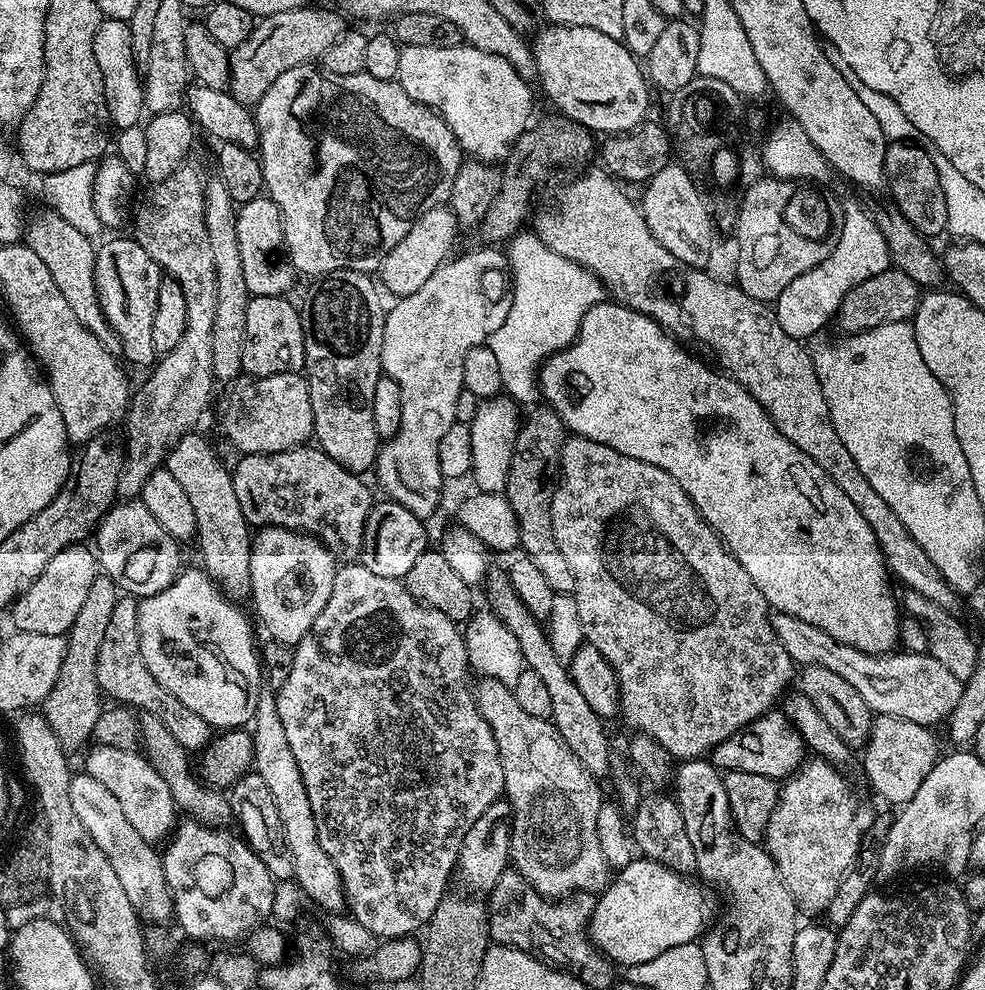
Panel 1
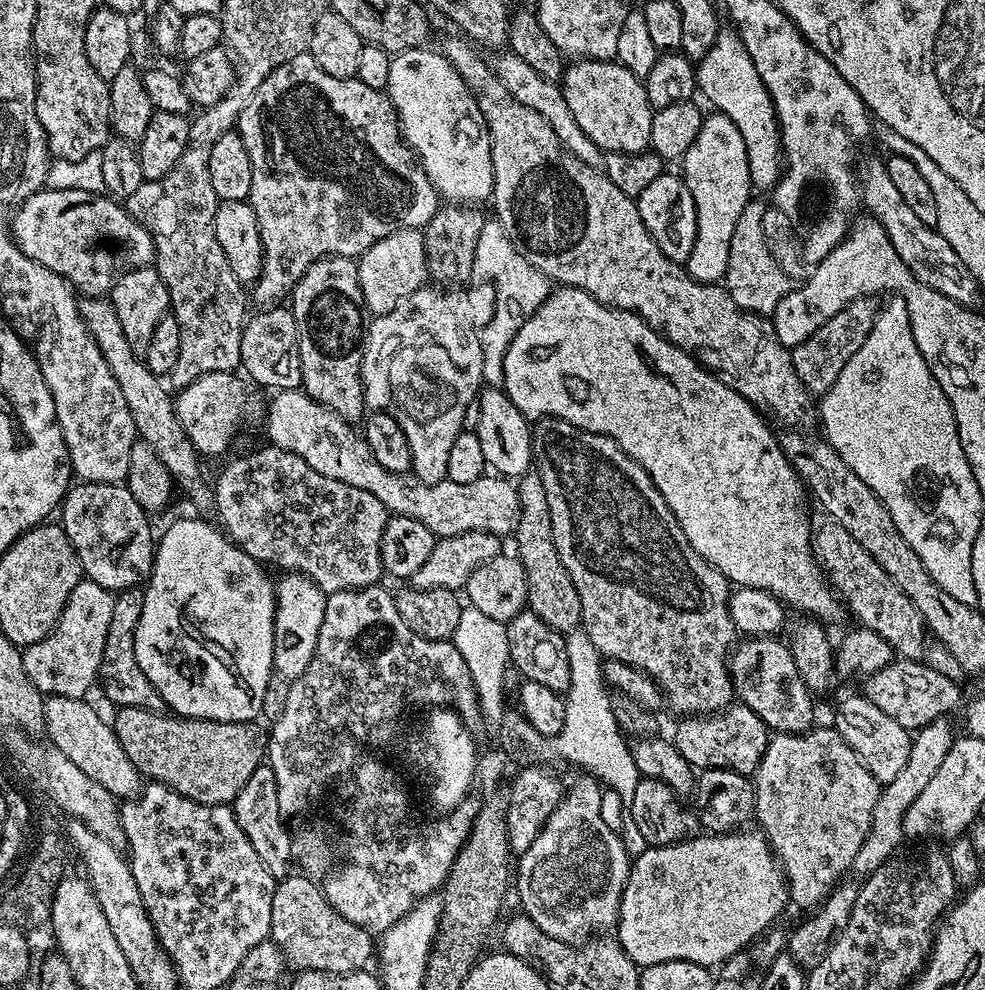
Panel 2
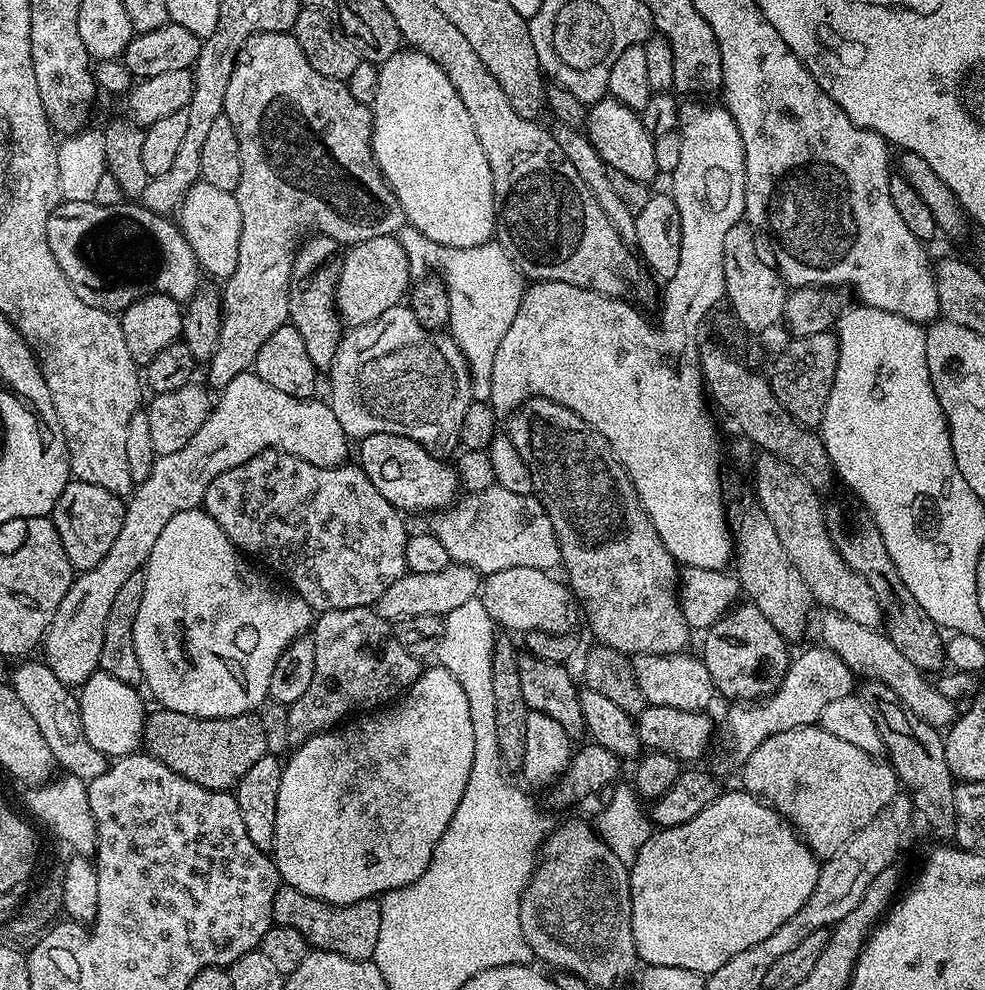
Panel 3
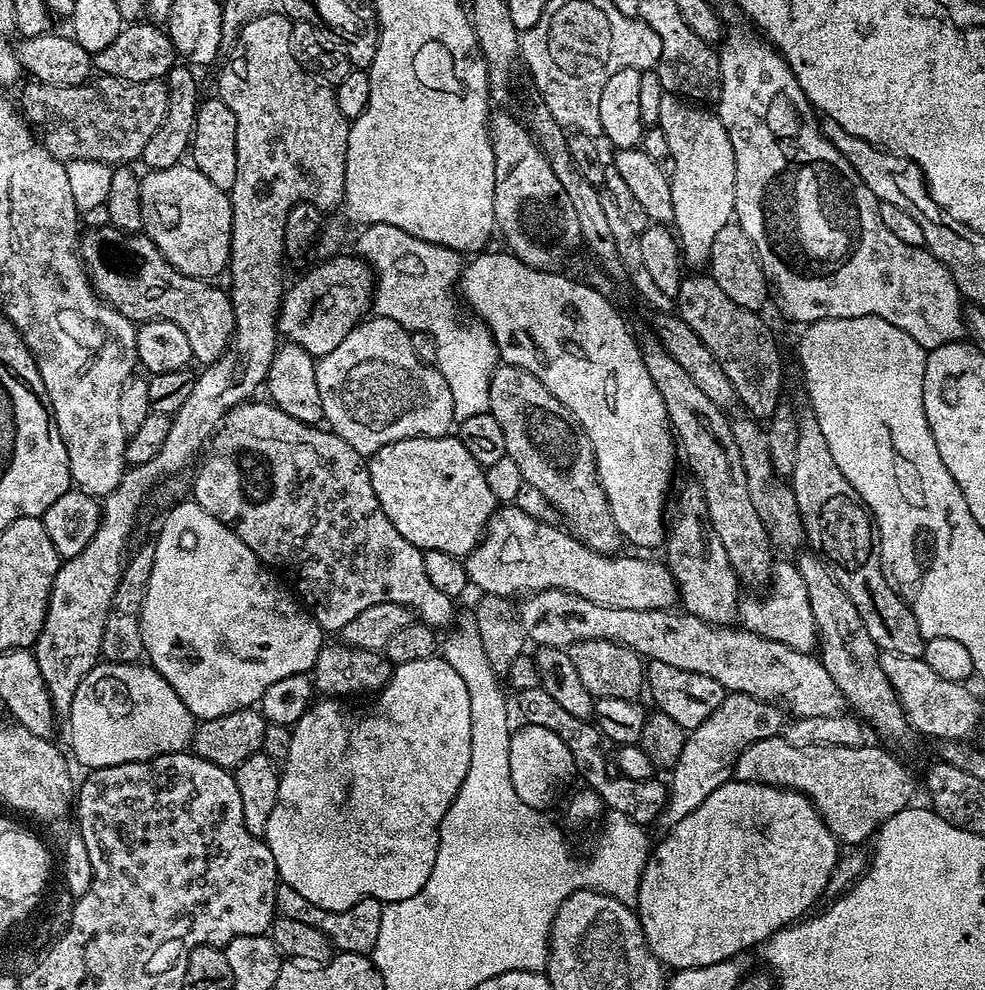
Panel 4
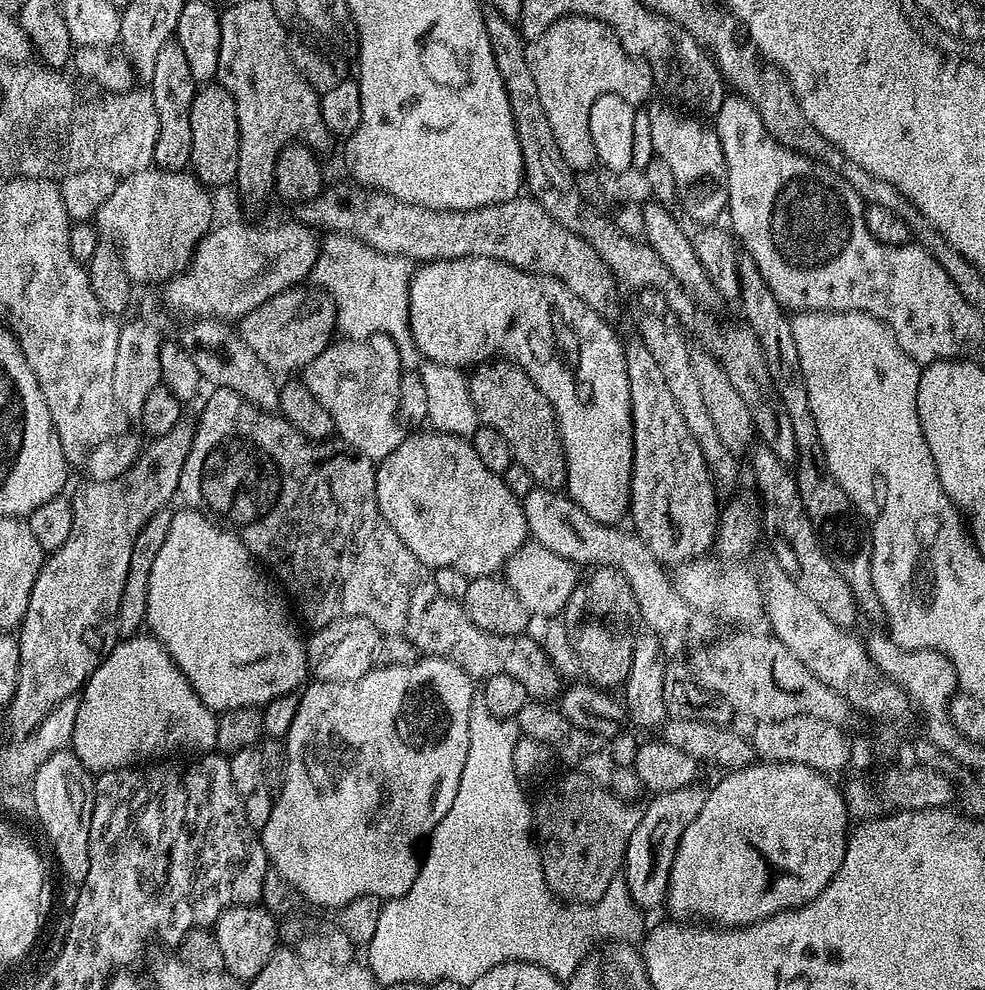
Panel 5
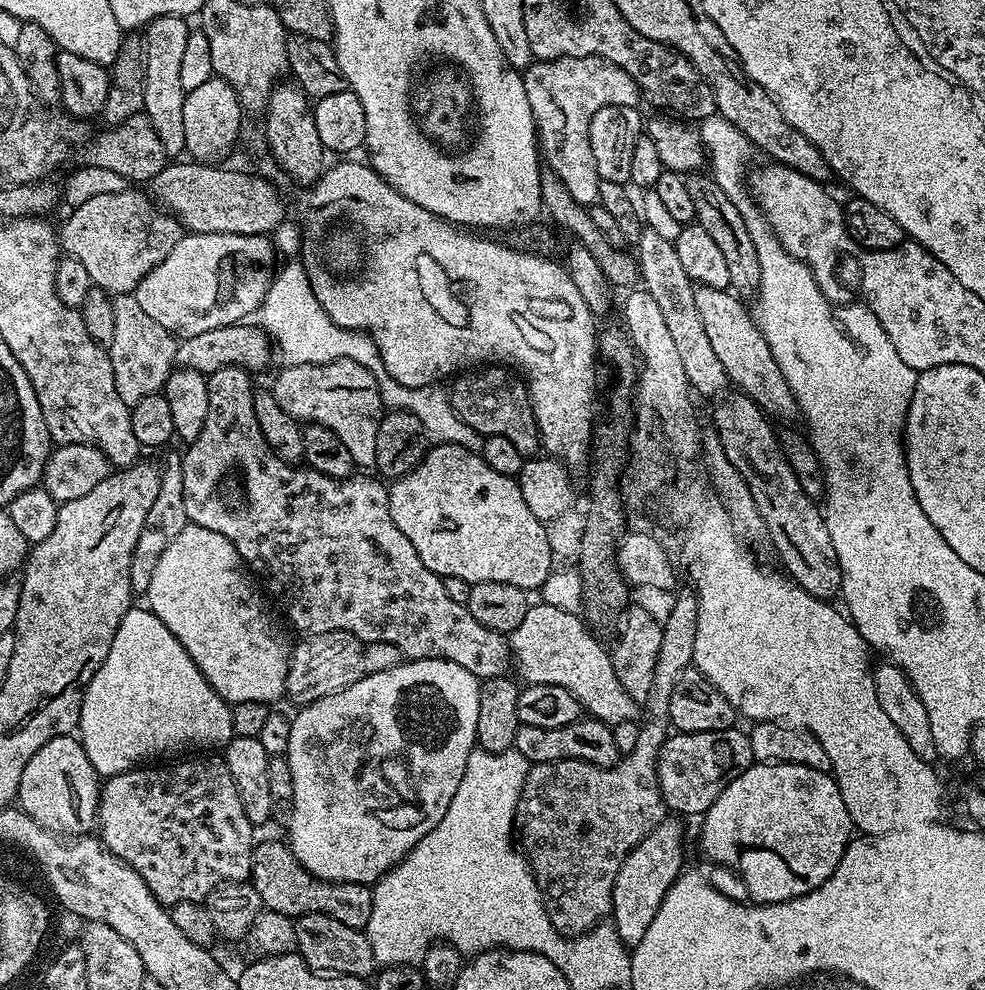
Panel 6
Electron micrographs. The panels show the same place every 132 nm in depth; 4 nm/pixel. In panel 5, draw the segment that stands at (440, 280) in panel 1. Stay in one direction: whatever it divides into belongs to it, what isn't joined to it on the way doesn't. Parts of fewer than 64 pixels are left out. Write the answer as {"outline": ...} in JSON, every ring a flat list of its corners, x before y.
{"outline":[[383,334,371,337,370,342,340,338,329,344,326,350,322,350,322,354,318,354,318,358,314,358,314,362,310,362,302,372,302,382,310,390,310,394,314,394,314,398,318,398,318,402,322,402,326,410,330,410,330,418,334,418,339,439,366,454,366,458,373,462,384,460,390,450,394,450,404,441,406,435,405,425,398,422,402,391,400,356,401,349]]}

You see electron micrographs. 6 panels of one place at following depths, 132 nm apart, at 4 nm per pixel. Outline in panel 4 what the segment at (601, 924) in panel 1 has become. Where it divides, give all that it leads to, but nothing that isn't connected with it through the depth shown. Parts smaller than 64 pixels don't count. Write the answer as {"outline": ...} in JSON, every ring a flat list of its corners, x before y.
{"outline":[[735,778,729,780,718,790,714,790,714,794,710,794,710,798,706,798,706,802,702,802,702,806,694,810,694,814,686,814,686,818,682,818,667,830,669,832,657,844,655,841,654,847,649,851,642,882,638,886,638,898,634,911,640,917,640,925,650,950,656,955,661,965,669,969,672,967,672,970,701,968,739,957,744,954,740,952,754,947,755,944,756,947,763,945,765,940,769,940,781,928,797,923,809,911,807,908,820,895,823,897,827,893,832,871,836,869,836,861,842,855,836,836,825,826,824,819,820,817,820,811,812,805,812,801,807,796,786,788,775,788,773,784,747,784,746,781]]}

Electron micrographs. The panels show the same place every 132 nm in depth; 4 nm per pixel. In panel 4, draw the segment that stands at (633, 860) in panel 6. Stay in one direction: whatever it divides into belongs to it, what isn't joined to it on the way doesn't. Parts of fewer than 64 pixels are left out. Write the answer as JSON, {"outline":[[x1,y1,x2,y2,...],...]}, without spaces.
{"outline":[[741,692,727,693,722,706,718,706,706,722,688,732,686,746,682,746,678,762,670,769,672,780,668,784,668,805,664,807,663,819,674,825,686,818,686,814,694,814,714,790,733,779,736,763,746,746,781,735,784,716,785,709,779,703,759,700]]}

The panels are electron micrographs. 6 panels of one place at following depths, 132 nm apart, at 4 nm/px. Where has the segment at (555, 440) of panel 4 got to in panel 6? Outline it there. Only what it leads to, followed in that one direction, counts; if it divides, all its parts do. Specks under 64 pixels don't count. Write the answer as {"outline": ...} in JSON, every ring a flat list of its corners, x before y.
{"outline":[[480,366,457,375,452,382,452,388,447,389,448,401,454,414,458,414,466,426,483,437,504,435,524,458,535,457,541,451,532,401,528,398,528,385,515,371,504,366]]}

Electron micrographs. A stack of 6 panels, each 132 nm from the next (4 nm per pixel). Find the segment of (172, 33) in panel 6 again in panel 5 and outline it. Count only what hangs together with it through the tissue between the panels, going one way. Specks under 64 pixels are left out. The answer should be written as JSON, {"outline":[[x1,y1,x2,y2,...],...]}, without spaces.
{"outline":[[173,38,158,50,154,65,154,78,150,81,154,98,154,111,158,114,158,142,154,142,153,165,164,172,183,172,191,165,190,158,190,106,198,91,198,82,190,74,186,54]]}

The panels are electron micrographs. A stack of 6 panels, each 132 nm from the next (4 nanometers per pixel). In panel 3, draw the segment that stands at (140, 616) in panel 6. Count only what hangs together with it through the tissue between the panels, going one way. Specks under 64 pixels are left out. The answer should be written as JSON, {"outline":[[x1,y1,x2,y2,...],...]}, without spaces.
{"outline":[[99,670,86,683,79,685,80,725,86,742,102,755,109,758,129,756,141,747,146,711,136,691,133,685,118,682,118,678,110,678,110,674]]}

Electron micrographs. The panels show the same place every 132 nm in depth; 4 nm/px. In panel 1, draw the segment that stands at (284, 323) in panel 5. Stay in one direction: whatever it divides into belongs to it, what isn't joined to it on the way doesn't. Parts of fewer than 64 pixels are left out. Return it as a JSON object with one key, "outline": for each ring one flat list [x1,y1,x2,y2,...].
{"outline":[[447,207,426,210,426,214,422,214,410,230,406,230,406,238,402,238,402,242,398,242,398,246,394,246,394,250,390,250,390,254,386,254,380,263,378,280,383,291,393,292,396,298,414,294,414,290,418,290,418,286,422,286,422,282,426,282,453,255,456,230,458,223,455,214]]}

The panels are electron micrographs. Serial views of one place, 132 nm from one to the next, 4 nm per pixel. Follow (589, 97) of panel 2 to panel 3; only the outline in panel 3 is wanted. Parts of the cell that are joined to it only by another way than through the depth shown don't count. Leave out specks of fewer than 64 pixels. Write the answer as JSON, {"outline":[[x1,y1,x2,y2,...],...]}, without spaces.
{"outline":[[611,98,599,100,597,104,588,108,588,119,586,121,586,135,590,143,593,144,594,150,598,152,609,168,622,170,626,178,634,178,634,182,642,182,651,185,652,179,658,176,654,160,654,138,642,126,639,111,635,108,628,108,622,102]]}

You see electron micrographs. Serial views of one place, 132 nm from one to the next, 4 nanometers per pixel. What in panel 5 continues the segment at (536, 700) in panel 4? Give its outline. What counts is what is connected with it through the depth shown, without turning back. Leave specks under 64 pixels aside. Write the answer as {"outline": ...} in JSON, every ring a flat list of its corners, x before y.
{"outline":[[530,702,522,706,522,710,518,710,514,719,520,728,521,736,529,736,551,748,555,759,559,763,561,760,562,763,569,764,567,767,571,771,580,772,623,800,636,802,639,801,640,795,645,795,644,783,638,778,636,771,631,768,616,767,614,754,610,754,609,737,578,730,574,722,570,722,560,713,559,707,548,702]]}

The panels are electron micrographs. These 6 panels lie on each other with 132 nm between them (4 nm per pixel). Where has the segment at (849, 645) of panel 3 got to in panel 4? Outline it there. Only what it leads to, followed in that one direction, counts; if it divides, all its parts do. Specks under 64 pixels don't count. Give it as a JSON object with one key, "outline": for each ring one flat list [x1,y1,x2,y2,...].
{"outline":[[777,559,772,565,767,588,768,593,761,600,748,595,741,599,738,609,739,623,747,632,756,632,767,640,782,642,782,646,811,653,818,644,818,629,814,620,814,610,810,608,810,594,806,594,806,582,802,582,799,567,795,563,787,564,786,561]]}

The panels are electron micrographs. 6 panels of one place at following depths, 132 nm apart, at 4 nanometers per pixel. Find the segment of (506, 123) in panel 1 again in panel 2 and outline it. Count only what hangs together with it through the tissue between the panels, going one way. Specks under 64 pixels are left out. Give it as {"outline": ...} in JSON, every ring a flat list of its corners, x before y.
{"outline":[[427,47,411,48,409,52,398,52,392,56,386,91,400,120,400,135,415,152,417,160,428,175,429,182,445,201,459,205,478,202,474,200,487,201,493,189,491,136,488,133,488,124,480,113,478,102,472,97,472,91,466,86,458,70,454,70,451,62,439,51,428,51]]}

